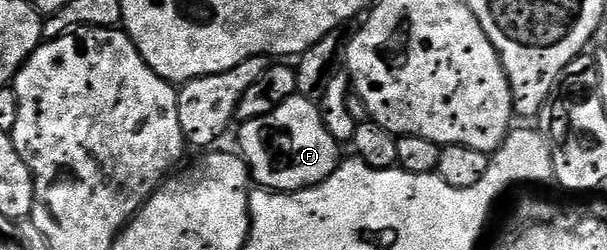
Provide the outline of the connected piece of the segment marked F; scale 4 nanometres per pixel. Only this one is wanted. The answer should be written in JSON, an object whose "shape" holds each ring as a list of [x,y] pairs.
{"shape":[[[295,94],[282,101],[274,113],[239,124],[239,154],[248,165],[253,184],[270,191],[301,191],[316,187],[336,172],[342,162],[341,144],[326,129],[320,108],[313,100]]]}

